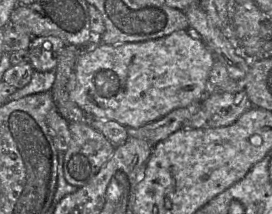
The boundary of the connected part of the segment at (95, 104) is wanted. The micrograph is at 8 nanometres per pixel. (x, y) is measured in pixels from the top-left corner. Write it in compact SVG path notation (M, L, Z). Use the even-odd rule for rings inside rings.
M179 30L161 38L95 47L86 46L79 56L74 76L71 100L95 118L112 120L127 128L140 128L174 109L189 106L204 99L209 84L209 73L215 61L213 52L191 30Z

